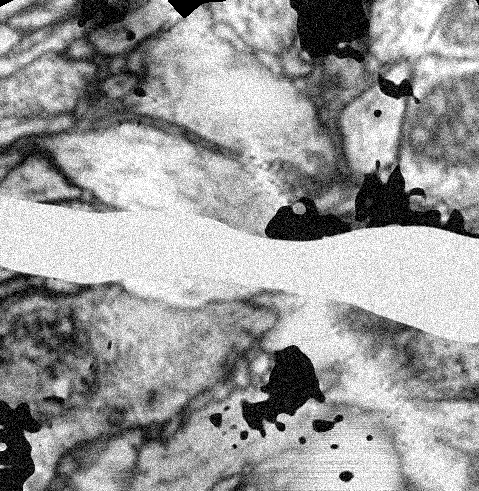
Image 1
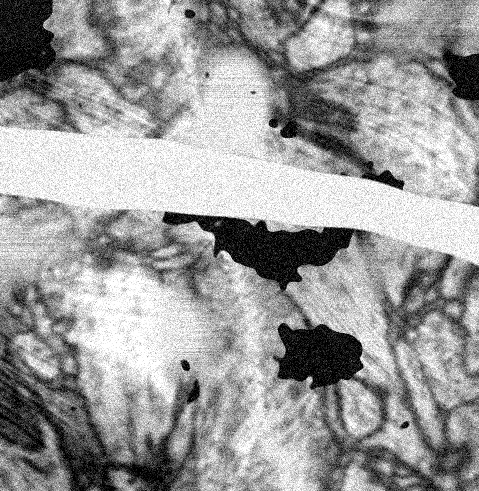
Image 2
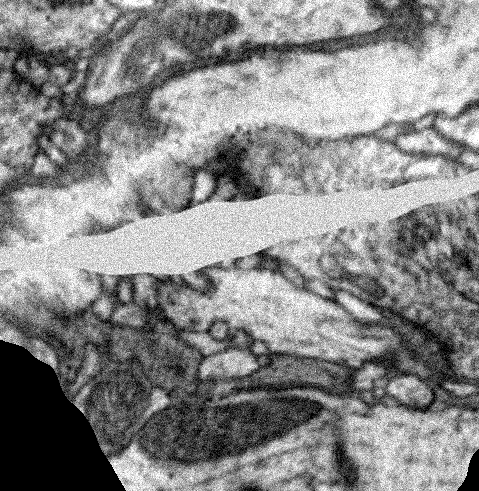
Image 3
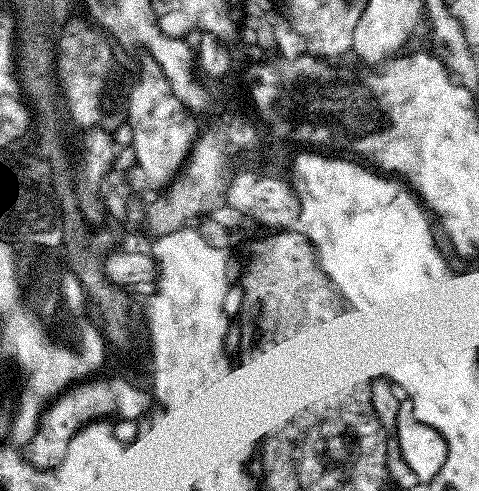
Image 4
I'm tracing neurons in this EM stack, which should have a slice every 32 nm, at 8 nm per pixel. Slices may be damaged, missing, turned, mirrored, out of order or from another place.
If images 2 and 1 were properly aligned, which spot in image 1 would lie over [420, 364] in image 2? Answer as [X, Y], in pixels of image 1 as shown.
[43, 109]

